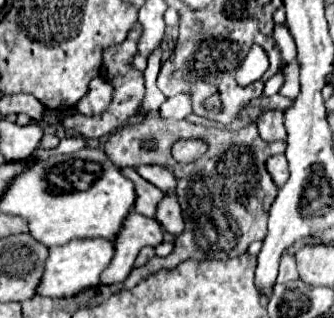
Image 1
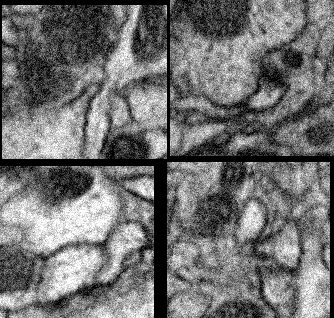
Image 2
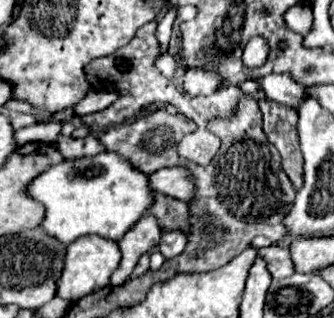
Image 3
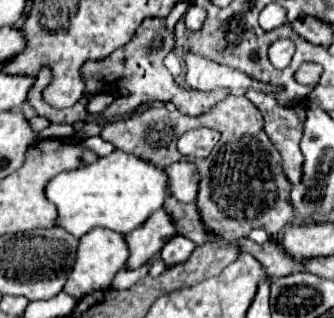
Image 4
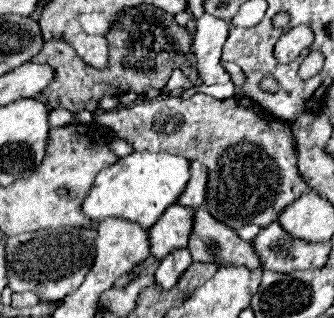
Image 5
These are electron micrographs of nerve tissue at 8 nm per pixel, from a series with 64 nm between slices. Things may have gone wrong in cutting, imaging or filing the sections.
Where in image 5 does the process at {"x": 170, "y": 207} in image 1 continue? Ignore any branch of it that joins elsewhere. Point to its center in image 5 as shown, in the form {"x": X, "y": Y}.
{"x": 169, "y": 271}

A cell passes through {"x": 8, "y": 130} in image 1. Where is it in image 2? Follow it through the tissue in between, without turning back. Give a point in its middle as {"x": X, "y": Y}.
{"x": 201, "y": 135}

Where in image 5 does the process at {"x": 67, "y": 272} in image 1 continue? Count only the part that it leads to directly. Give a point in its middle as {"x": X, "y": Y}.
{"x": 119, "y": 246}

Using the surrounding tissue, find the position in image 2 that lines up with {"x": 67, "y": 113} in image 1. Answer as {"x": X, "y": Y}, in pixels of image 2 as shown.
{"x": 236, "y": 109}

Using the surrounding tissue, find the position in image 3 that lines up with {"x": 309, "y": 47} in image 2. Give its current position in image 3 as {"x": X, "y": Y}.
{"x": 140, "y": 51}

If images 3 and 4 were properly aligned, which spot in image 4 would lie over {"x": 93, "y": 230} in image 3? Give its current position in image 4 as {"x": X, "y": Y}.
{"x": 98, "y": 227}

